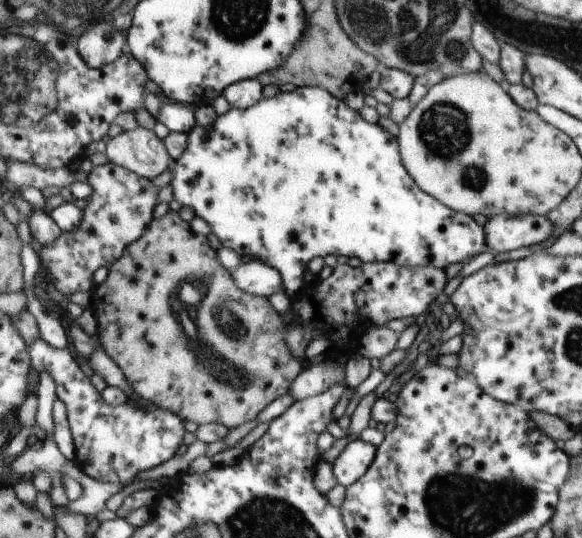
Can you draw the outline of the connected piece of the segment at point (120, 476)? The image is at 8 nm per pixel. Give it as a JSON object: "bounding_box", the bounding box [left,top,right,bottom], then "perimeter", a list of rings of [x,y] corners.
{"bounding_box":[29,339,186,485],"perimeter":[[[37,339],[31,347],[29,353],[33,357],[33,368],[37,371],[44,371],[47,369],[55,381],[57,381],[59,397],[67,403],[70,415],[70,422],[72,425],[75,441],[77,443],[77,459],[78,466],[88,473],[92,478],[102,482],[121,483],[127,485],[131,481],[135,481],[141,473],[151,471],[163,462],[167,463],[169,459],[173,459],[175,455],[181,451],[181,447],[185,445],[185,429],[186,420],[173,413],[173,411],[159,408],[159,409],[145,409],[133,401],[125,405],[111,405],[105,399],[100,388],[93,385],[93,379],[90,375],[85,373],[80,358],[75,358],[71,355],[71,351],[63,351],[52,347],[43,339]]]}

